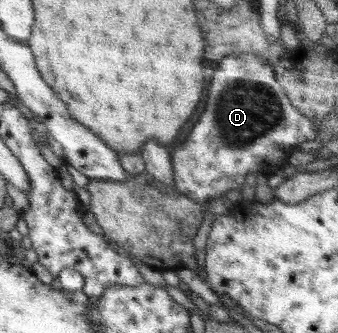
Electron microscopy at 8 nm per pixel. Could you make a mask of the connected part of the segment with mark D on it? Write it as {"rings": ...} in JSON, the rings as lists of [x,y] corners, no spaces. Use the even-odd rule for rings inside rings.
{"rings":[[[231,55],[219,61],[217,70],[213,72],[213,80],[211,80],[211,84],[209,84],[209,94],[207,94],[207,106],[205,106],[205,112],[201,114],[199,122],[193,126],[193,130],[189,132],[189,136],[187,136],[185,141],[182,144],[179,144],[179,146],[175,148],[175,152],[173,152],[173,187],[179,194],[184,194],[191,200],[204,206],[208,200],[223,195],[228,190],[240,188],[245,185],[244,180],[247,174],[257,175],[257,172],[264,172],[271,175],[279,169],[288,167],[289,156],[298,149],[297,144],[307,142],[307,140],[315,140],[318,133],[316,126],[292,105],[292,102],[287,96],[285,96],[281,86],[276,82],[275,75],[276,74],[274,73],[272,66],[269,64],[269,61],[267,61],[265,57],[261,57],[261,55]]]}

